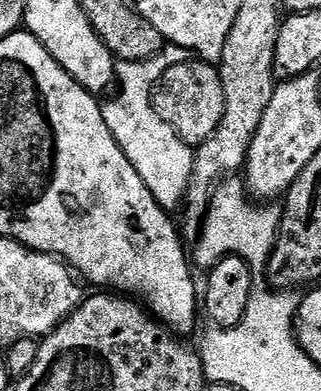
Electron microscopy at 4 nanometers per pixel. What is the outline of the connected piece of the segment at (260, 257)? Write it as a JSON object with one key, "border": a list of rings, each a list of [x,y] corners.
{"border":[[[243,179],[225,180],[216,191],[212,207],[204,218],[202,235],[195,245],[197,246],[196,256],[194,252],[195,267],[210,270],[222,258],[237,256],[245,260],[253,270],[263,269],[276,246],[281,215],[281,209],[275,203],[268,202],[261,206],[254,202]]]}

